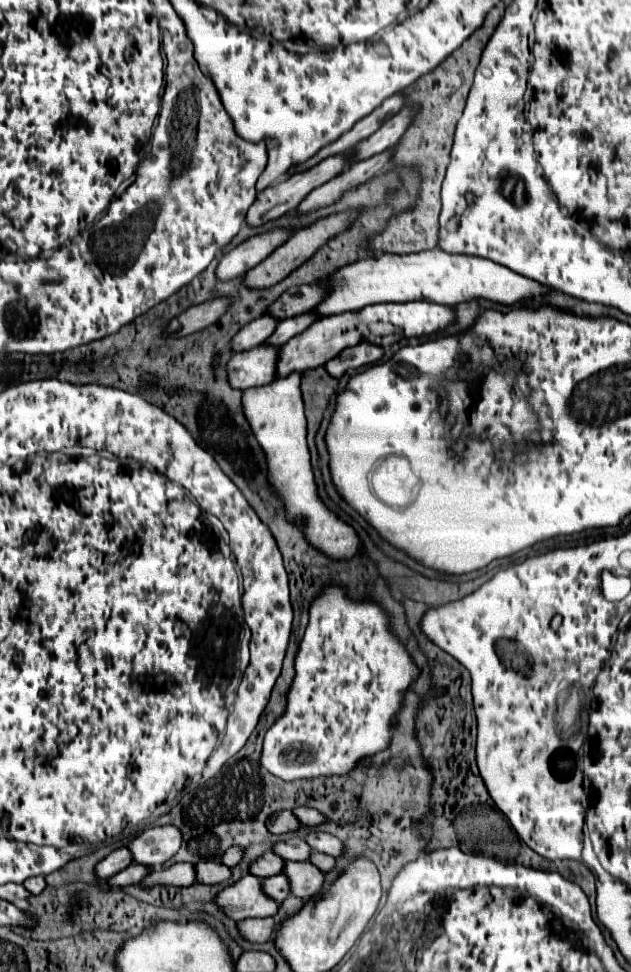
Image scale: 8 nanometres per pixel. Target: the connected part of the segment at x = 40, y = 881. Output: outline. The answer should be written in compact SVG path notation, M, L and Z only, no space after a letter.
M34 876L34 878L28 878L28 880L24 880L24 884L22 884L30 894L40 894L42 890L44 890L44 886L46 886L46 882L44 882L44 876Z

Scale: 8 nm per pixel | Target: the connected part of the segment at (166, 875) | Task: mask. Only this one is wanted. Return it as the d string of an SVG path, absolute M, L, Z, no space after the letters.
M172 864L170 868L152 868L146 880L138 886L152 888L152 886L190 886L194 884L194 864Z

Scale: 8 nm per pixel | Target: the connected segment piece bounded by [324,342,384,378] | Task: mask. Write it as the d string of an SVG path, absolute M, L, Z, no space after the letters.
M360 342L352 348L344 348L344 352L340 352L336 358L332 358L328 364L324 364L324 368L332 378L340 378L350 368L360 368L360 366L378 362L382 358L382 354L384 354L384 350L380 346Z

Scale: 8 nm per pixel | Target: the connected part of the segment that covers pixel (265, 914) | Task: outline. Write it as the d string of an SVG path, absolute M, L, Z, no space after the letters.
M244 876L238 882L220 890L214 898L216 906L232 920L244 918L270 918L276 914L278 904L264 896L260 890L262 878Z

